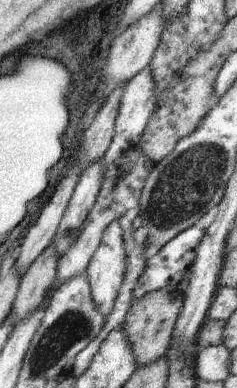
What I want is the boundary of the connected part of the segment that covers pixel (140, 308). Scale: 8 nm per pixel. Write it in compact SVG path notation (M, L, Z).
M168 286L147 293L140 299L133 299L126 319L120 325L120 331L124 333L126 341L131 347L136 367L150 365L166 354L172 343L175 321L180 315L182 304L183 293L177 286Z

